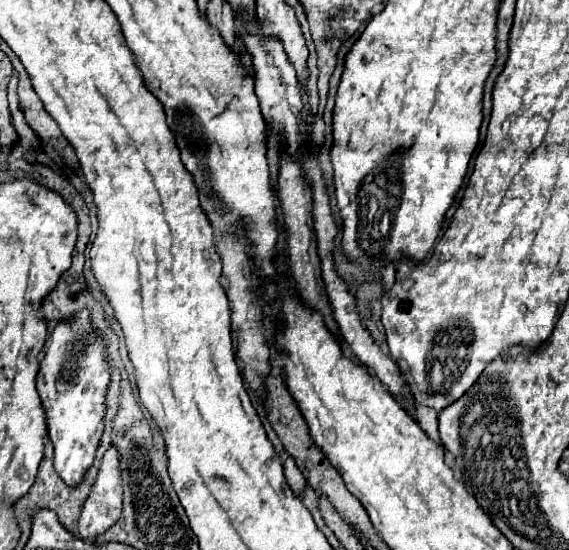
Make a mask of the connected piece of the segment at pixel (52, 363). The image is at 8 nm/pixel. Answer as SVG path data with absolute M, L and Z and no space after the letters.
M80 310L72 318L60 320L50 334L36 390L48 414L48 430L54 444L54 468L66 486L78 486L94 462L104 432L108 386L110 364L106 362L106 340L102 332L94 328L90 310Z

